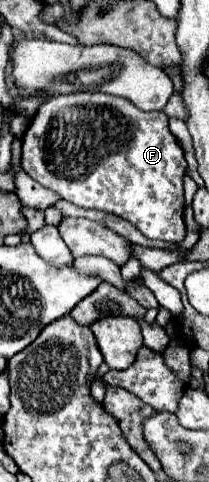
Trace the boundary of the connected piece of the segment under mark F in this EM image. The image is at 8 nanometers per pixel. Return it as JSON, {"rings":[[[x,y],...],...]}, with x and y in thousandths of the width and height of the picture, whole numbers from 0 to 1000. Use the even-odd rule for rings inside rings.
{"rings":[[[488,191],[239,199],[220,216],[201,216],[201,228],[172,232],[105,286],[105,349],[153,373],[278,398],[306,415],[392,432],[555,444],[641,465],[718,498],[871,502],[890,490],[871,452],[871,369],[890,357],[890,328],[861,290],[813,274],[804,245],[775,241],[775,232],[689,232],[603,203]],[[459,311],[574,315],[517,320],[459,340]]]}

